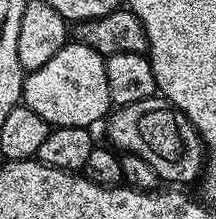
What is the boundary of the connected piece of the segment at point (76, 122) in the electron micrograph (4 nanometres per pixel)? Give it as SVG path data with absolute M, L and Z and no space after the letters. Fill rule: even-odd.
M66 43L48 63L43 63L43 67L32 70L26 76L21 99L50 127L89 129L96 121L104 122L111 109L105 58L86 45Z

